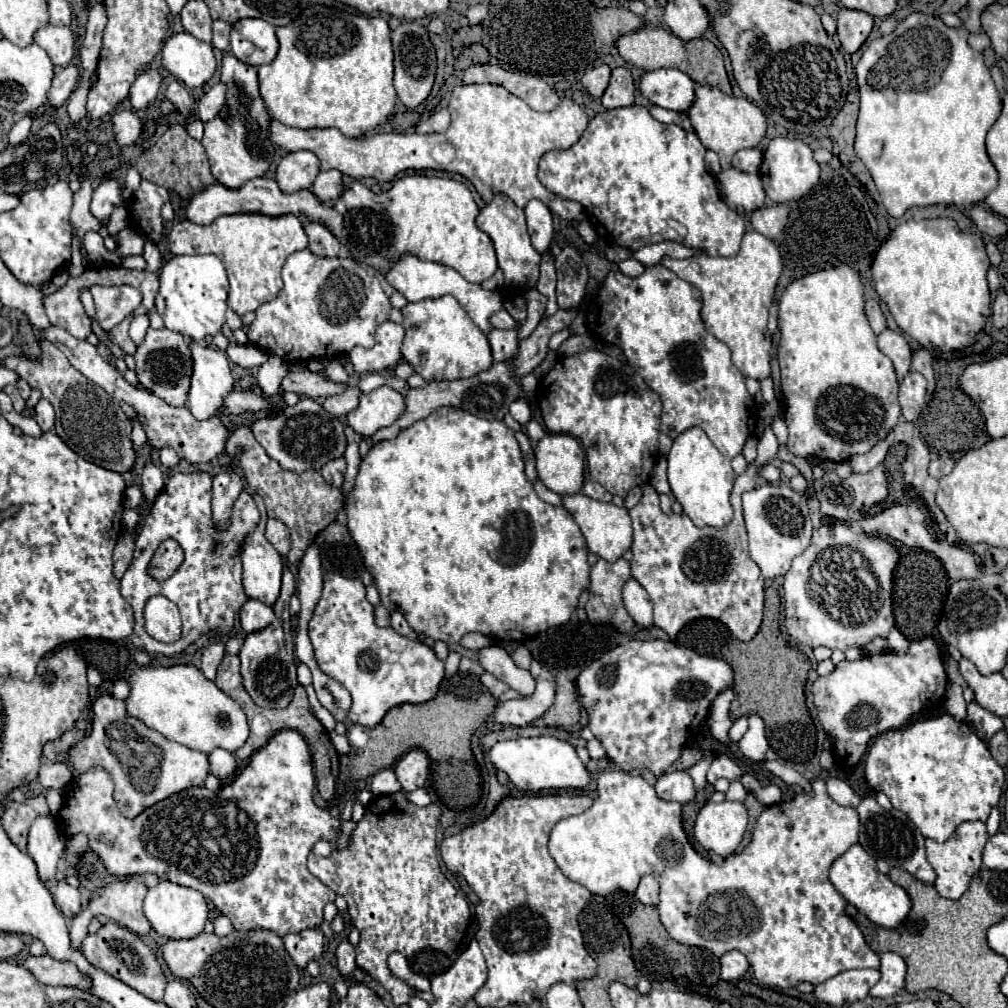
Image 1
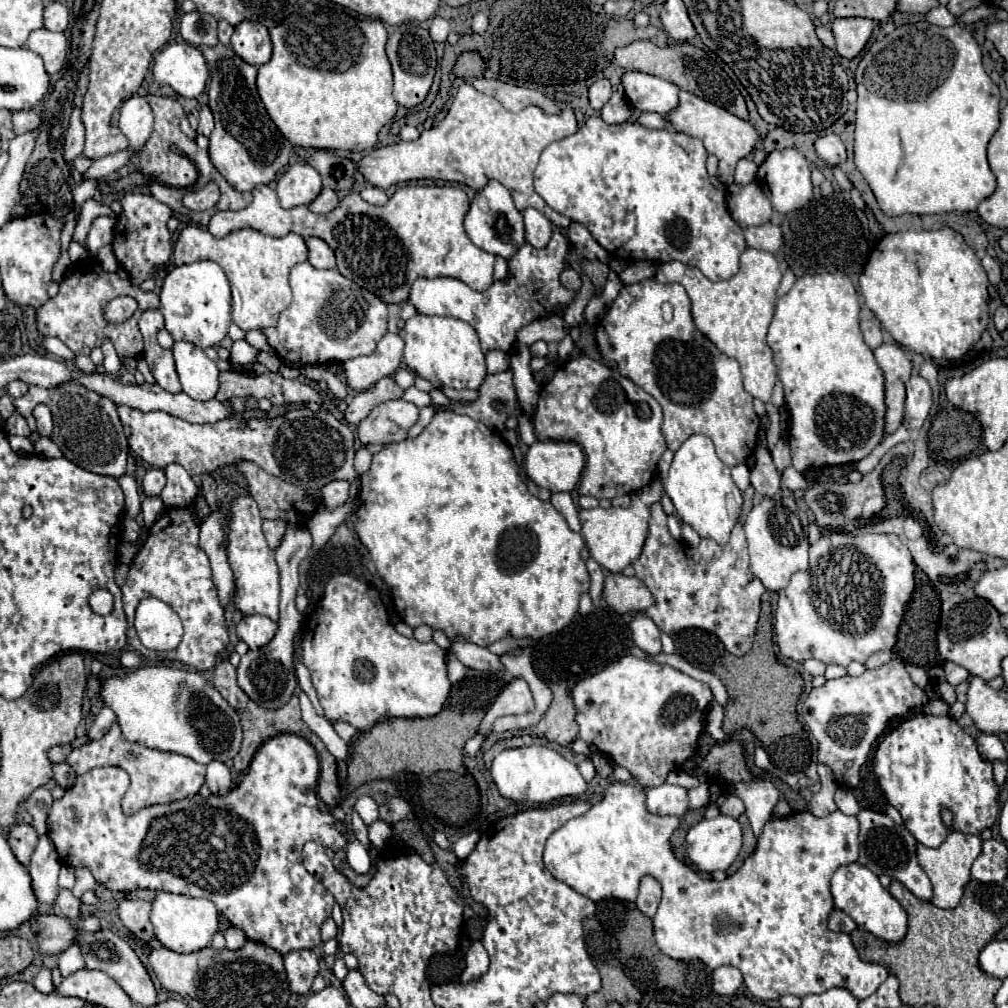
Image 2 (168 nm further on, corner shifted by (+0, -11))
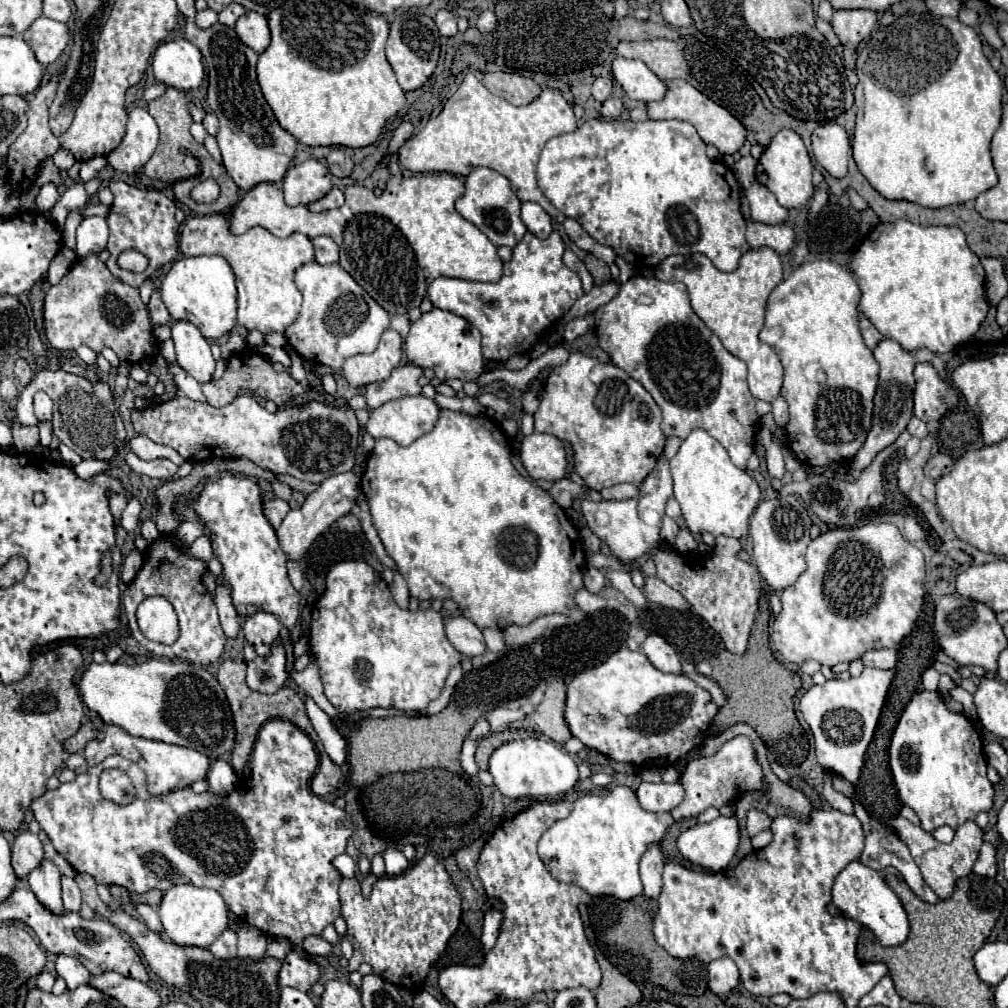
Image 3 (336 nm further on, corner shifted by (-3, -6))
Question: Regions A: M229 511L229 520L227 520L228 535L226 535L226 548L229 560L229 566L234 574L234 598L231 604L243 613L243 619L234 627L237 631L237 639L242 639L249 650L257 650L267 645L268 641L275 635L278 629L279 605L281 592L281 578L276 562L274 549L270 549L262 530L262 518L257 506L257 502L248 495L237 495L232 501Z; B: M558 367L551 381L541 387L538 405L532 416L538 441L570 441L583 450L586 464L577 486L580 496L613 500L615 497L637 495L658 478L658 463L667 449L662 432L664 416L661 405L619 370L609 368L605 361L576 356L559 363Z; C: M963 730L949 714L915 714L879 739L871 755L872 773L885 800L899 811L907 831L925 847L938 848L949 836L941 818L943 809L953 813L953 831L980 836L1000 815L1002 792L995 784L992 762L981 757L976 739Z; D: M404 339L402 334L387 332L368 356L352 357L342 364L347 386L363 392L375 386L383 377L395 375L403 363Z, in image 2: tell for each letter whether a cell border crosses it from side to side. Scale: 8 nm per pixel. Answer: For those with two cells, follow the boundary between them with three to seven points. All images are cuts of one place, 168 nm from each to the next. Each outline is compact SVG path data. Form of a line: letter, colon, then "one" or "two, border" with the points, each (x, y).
A: two, border (244, 616), (254, 613), (264, 614), (276, 621)
B: one
C: one
D: one

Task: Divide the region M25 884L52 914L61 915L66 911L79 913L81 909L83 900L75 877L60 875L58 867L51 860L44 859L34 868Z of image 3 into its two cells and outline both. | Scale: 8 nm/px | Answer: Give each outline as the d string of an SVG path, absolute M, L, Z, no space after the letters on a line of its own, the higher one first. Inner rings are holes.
M44 859L38 867L34 868L25 884L44 908L55 915L65 914L66 910L61 898L61 875L58 867L51 860Z
M61 875L61 898L67 912L79 913L83 900L75 877Z

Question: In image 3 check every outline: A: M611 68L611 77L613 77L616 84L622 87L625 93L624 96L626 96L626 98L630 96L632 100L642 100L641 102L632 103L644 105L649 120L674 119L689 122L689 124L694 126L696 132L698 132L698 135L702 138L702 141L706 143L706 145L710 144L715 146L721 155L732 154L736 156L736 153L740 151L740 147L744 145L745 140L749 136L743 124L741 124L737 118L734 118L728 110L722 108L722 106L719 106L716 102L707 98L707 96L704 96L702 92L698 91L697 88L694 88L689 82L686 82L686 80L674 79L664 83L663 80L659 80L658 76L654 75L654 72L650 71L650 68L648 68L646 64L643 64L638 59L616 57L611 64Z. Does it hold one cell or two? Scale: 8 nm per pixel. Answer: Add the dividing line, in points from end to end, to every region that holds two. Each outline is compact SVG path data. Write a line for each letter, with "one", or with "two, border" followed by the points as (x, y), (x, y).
A: two, border (666, 83), (665, 91), (660, 99), (650, 100), (642, 104)

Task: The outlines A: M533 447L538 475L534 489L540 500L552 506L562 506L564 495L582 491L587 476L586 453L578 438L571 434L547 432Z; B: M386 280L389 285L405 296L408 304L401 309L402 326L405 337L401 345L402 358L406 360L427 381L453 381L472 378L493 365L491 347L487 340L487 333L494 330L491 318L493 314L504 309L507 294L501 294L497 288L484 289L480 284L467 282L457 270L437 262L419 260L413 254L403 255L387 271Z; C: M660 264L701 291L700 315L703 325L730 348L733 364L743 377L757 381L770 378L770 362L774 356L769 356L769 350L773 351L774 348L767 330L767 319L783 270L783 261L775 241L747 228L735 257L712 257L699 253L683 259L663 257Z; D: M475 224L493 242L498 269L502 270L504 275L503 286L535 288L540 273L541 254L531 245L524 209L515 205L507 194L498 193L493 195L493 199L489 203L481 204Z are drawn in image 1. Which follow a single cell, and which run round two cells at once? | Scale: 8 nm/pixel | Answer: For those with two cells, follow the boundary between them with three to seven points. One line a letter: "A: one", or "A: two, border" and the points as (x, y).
A: two, border (537, 479), (550, 488), (563, 495)
B: two, border (408, 303), (426, 297), (450, 294), (486, 335)
C: one
D: one

